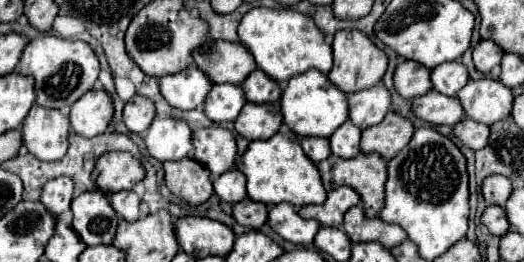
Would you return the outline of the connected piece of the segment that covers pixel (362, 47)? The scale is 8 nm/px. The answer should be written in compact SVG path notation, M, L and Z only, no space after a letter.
M342 29L334 35L334 67L328 73L328 77L332 79L332 83L336 83L340 89L344 89L344 93L356 93L362 89L368 89L372 85L376 85L378 81L382 81L386 69L388 69L388 57L382 49L378 49L374 45L374 41L358 31L358 29Z

